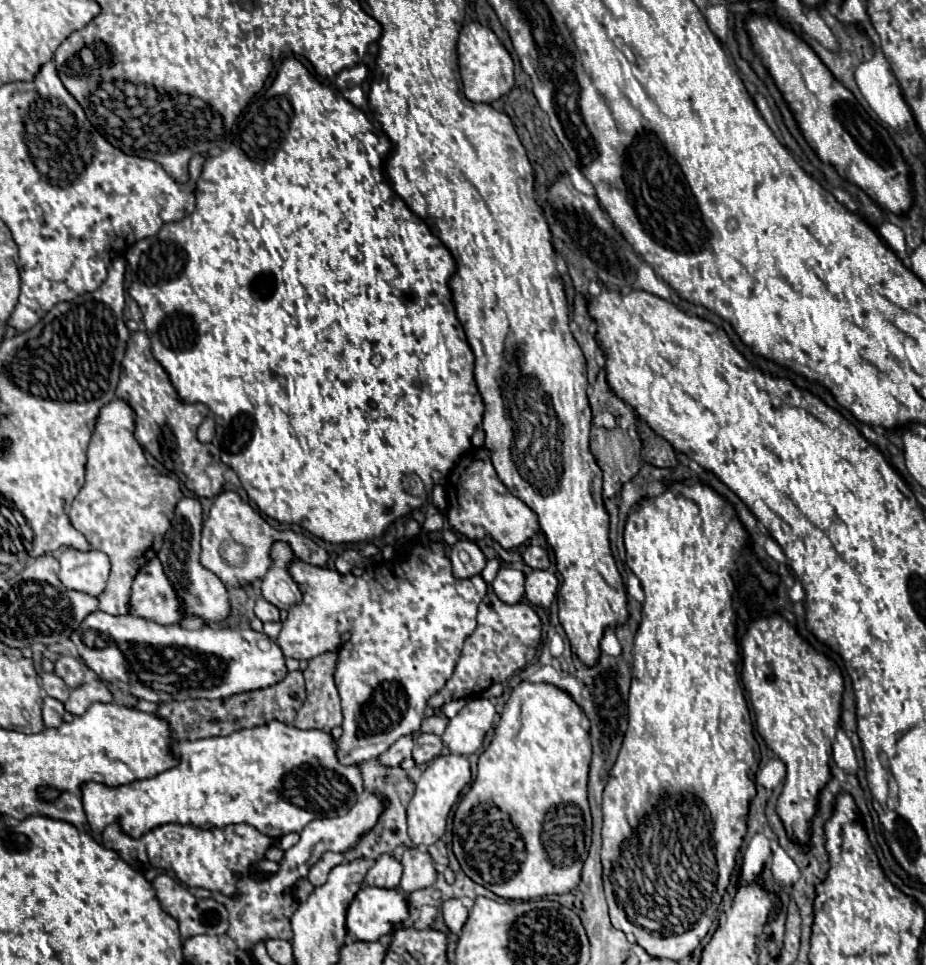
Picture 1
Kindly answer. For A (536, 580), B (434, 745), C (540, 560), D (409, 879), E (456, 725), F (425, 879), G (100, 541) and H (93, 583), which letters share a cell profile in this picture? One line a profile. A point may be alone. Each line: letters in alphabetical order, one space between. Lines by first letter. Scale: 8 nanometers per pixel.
A
B
C
D F
E
G
H

